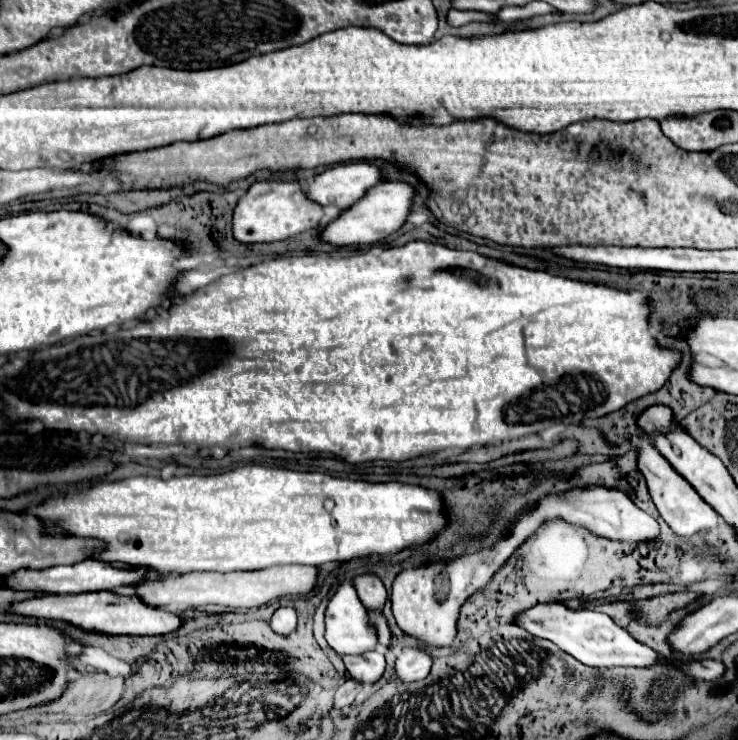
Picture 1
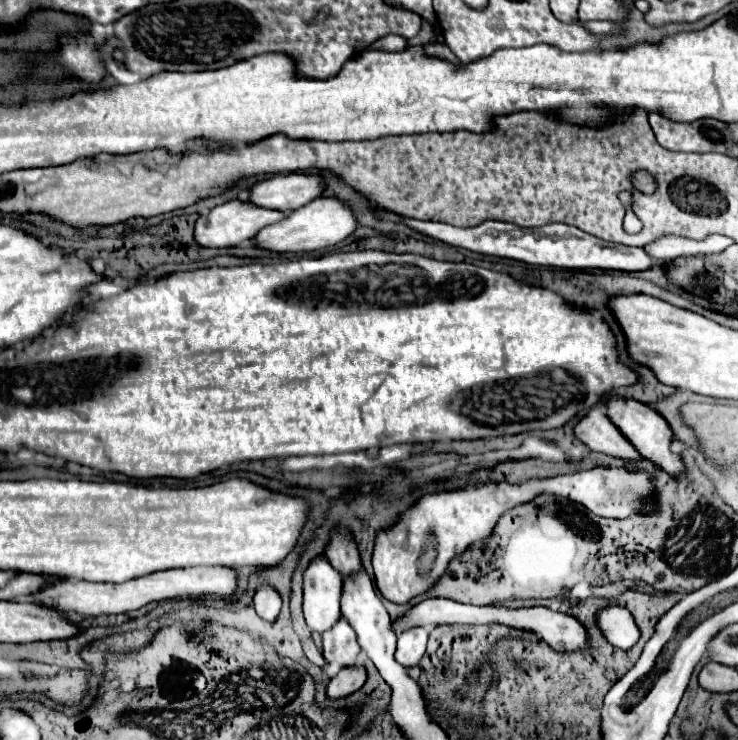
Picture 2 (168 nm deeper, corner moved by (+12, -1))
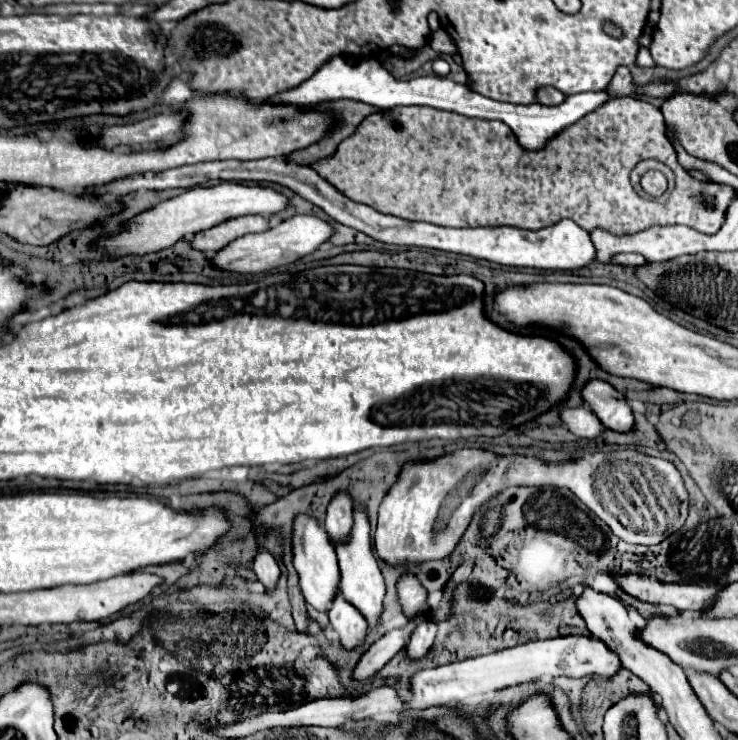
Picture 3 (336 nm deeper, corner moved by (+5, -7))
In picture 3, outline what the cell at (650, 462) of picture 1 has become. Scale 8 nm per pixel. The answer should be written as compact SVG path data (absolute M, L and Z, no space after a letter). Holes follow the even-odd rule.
M581 406L581 408L563 408L561 410L561 420L563 420L563 424L567 424L567 428L577 438L593 440L593 438L601 436L601 432L603 432L603 424L593 414L593 410L587 408L587 406Z

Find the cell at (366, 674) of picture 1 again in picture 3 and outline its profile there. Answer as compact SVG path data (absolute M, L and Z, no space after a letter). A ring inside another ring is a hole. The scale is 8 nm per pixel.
M341 594L335 598L335 604L331 606L329 620L331 620L331 628L337 632L339 642L345 650L363 652L363 644L369 632L367 622L363 620L363 616L359 616L355 608L351 608L351 604L343 600Z

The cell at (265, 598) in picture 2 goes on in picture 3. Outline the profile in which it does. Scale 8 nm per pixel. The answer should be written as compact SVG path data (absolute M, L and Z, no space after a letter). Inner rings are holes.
M259 552L253 560L253 572L257 574L257 580L269 590L273 586L277 586L279 582L279 576L281 576L281 570L277 566L277 560L269 554L269 552Z

